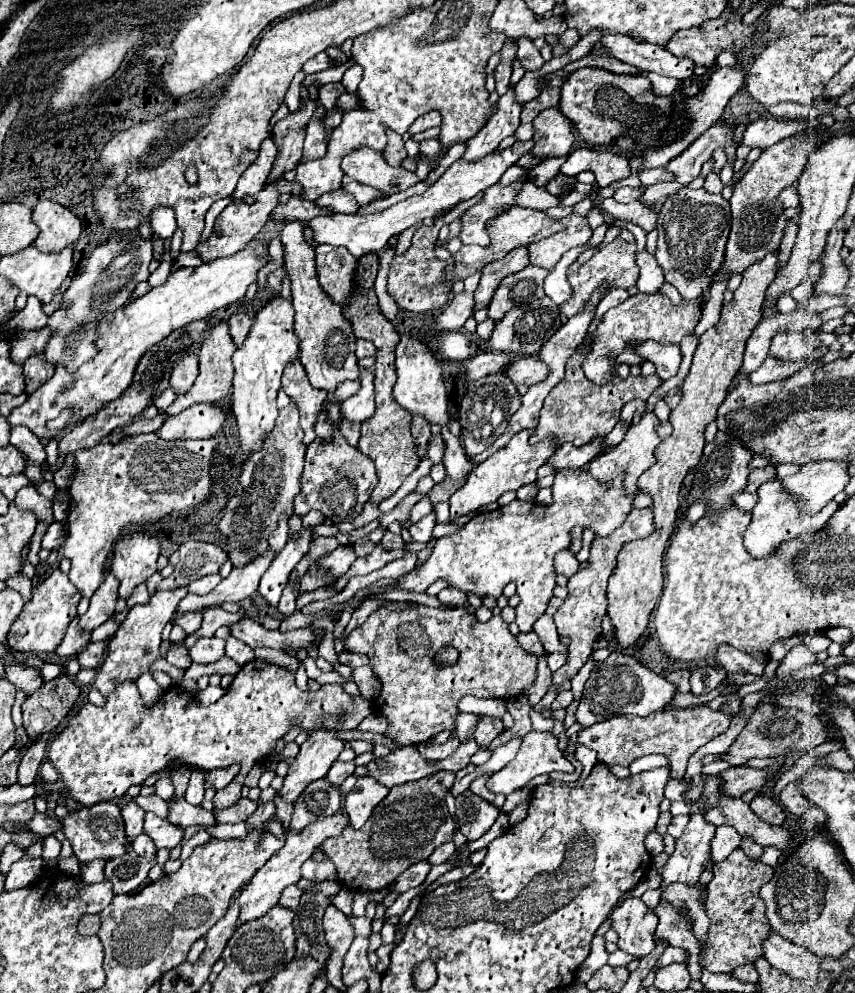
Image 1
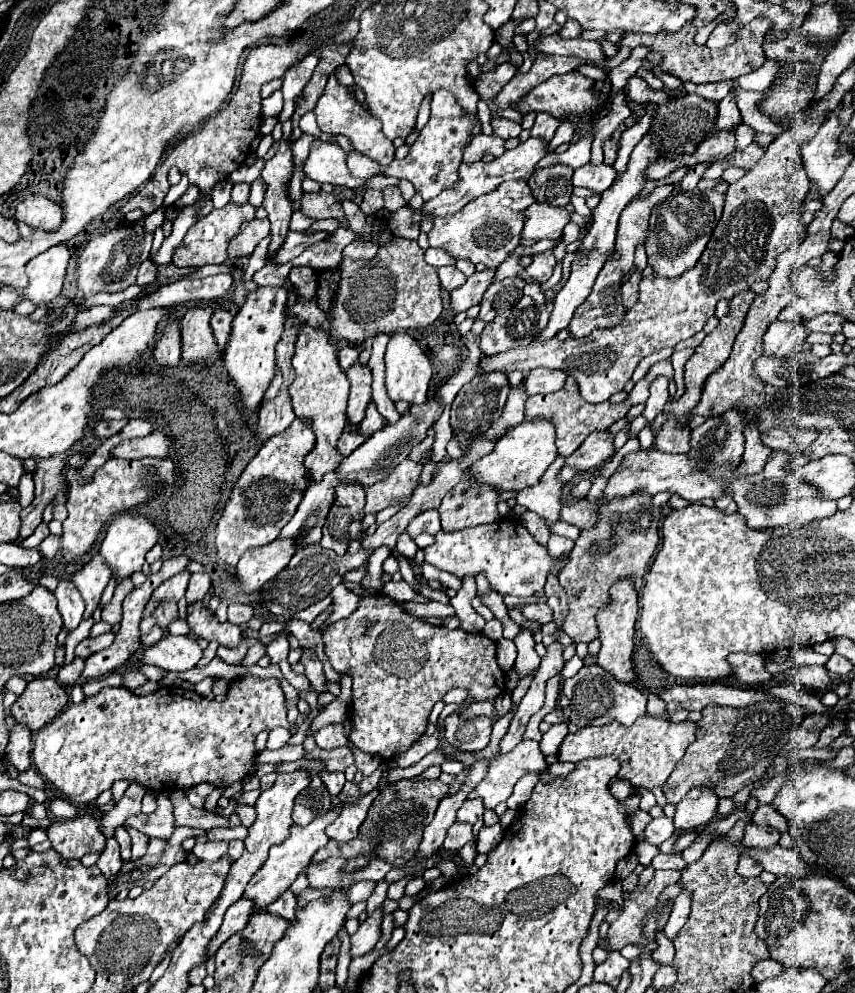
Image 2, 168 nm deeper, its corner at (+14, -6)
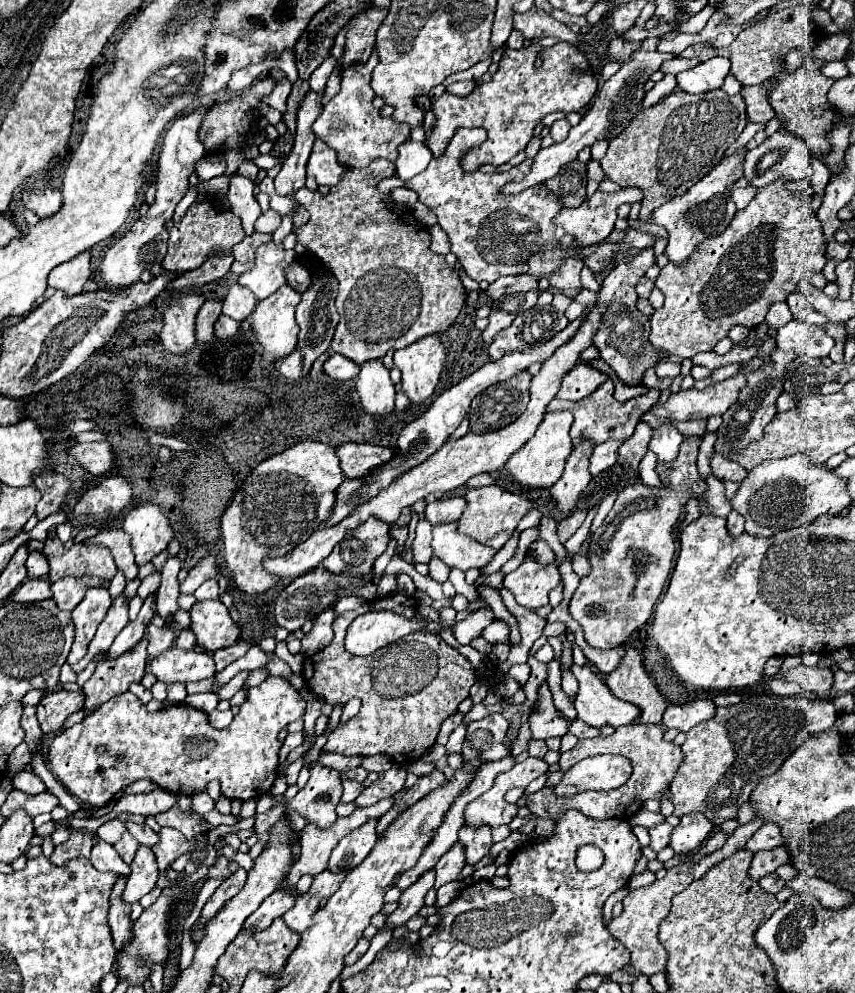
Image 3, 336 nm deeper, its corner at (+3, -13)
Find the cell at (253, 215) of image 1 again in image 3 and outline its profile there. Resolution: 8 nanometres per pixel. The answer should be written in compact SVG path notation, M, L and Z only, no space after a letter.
M195 201L179 223L171 219L165 223L165 227L169 229L169 247L165 259L161 261L161 267L165 271L177 271L177 273L185 273L201 267L209 255L223 249L231 251L233 245L237 245L245 237L241 219L231 211L219 209L219 205L213 201Z

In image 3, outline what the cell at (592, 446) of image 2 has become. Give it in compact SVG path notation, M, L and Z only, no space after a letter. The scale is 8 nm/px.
M641 421L637 425L635 433L629 439L625 439L625 443L621 445L621 449L619 449L619 463L627 463L635 471L639 467L641 459L647 453L647 445L651 441L651 435L653 435L653 429L645 421Z

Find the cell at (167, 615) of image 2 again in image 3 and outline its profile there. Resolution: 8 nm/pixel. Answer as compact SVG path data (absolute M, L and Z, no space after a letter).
M169 557L161 569L161 587L157 589L157 611L159 615L171 623L171 613L177 611L177 597L179 597L179 581L177 573L181 569L181 563L177 557Z

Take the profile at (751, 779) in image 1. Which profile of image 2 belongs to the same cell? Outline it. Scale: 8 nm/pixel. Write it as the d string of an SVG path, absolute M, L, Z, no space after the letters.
M696 786L690 790L686 798L676 806L676 832L706 826L716 816L718 800L720 798L714 794L714 790L710 790L710 786Z

